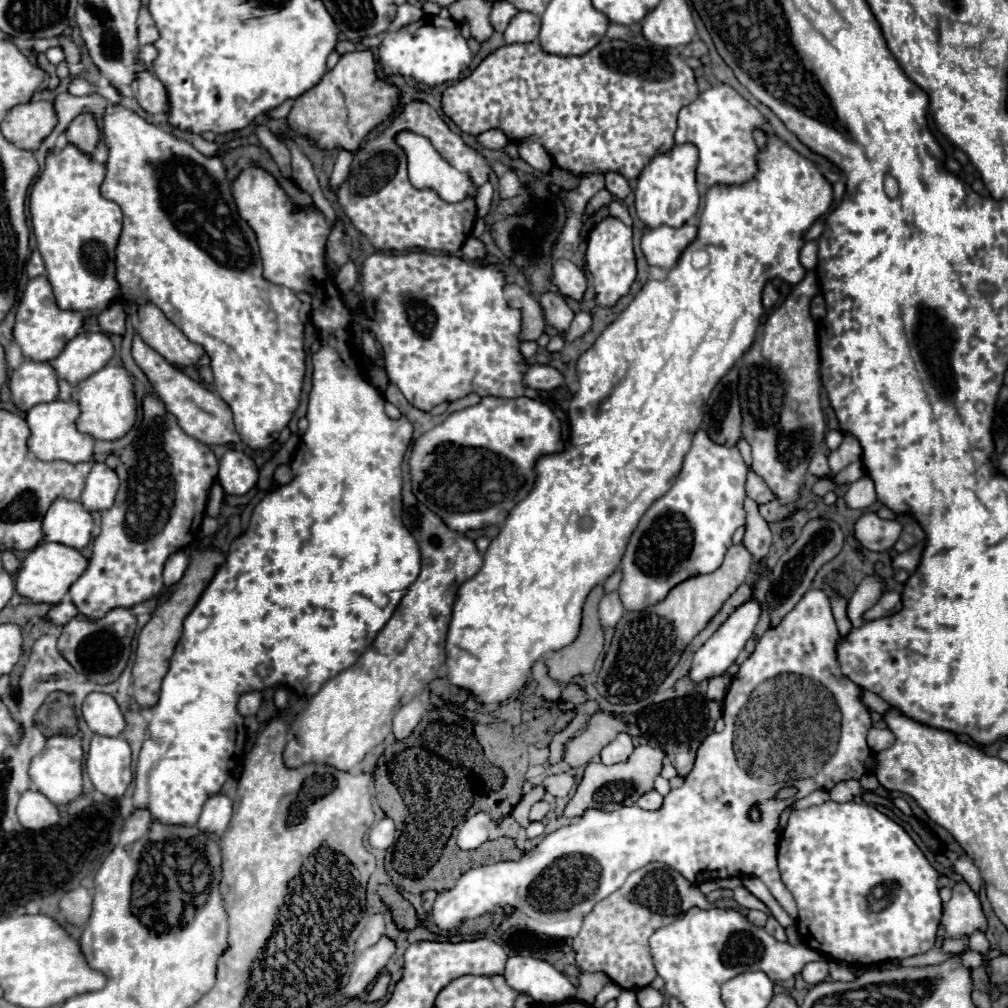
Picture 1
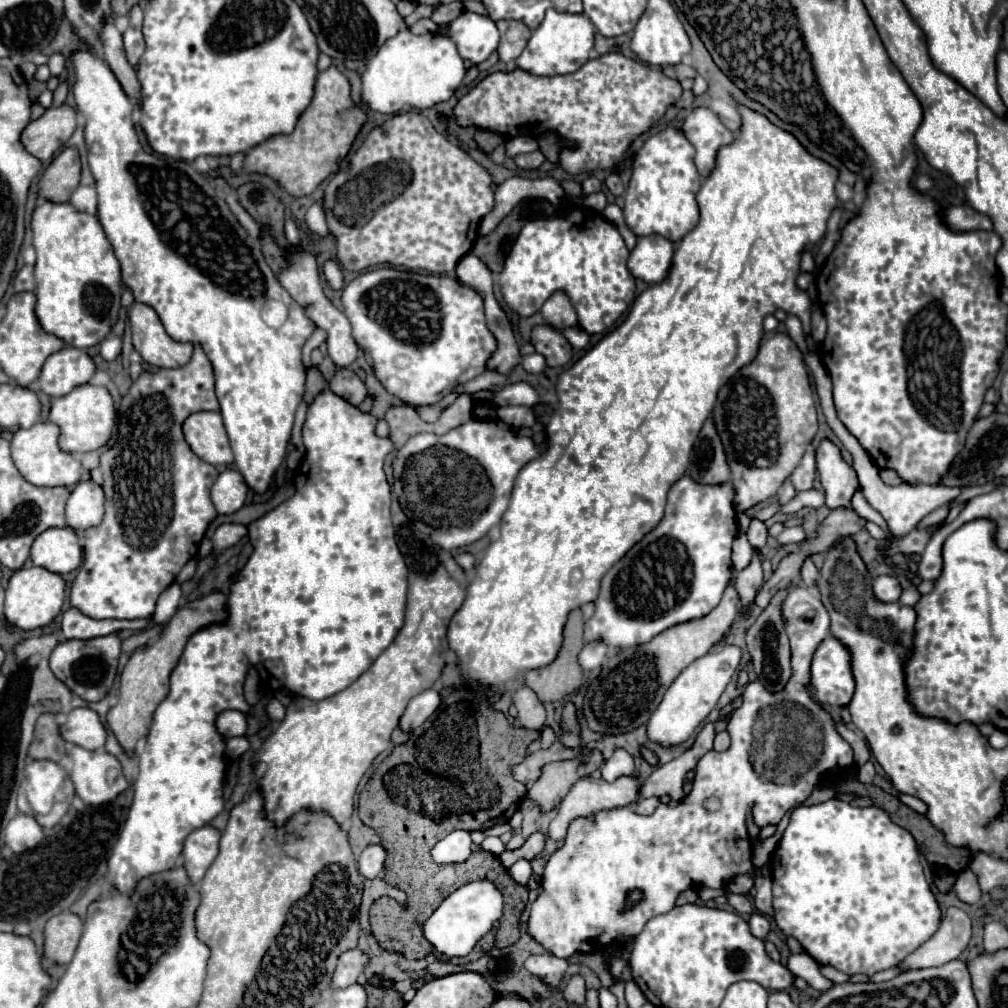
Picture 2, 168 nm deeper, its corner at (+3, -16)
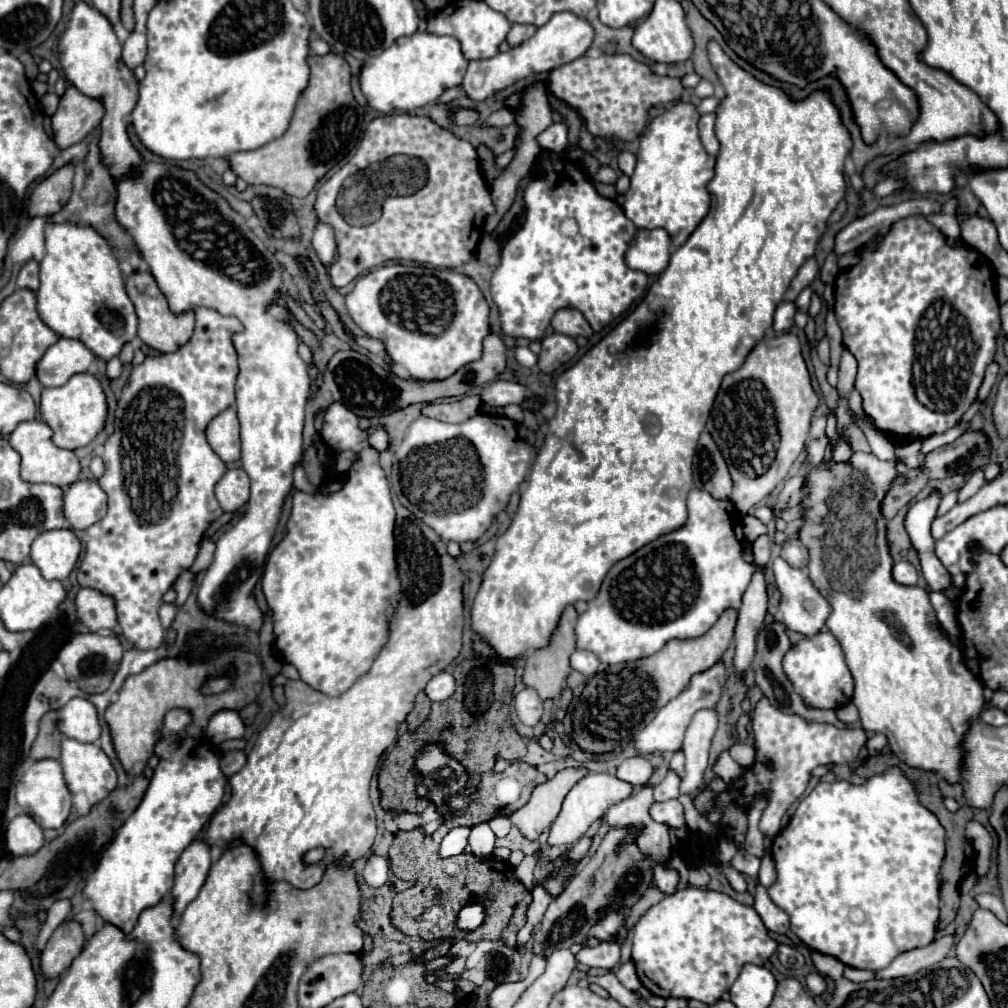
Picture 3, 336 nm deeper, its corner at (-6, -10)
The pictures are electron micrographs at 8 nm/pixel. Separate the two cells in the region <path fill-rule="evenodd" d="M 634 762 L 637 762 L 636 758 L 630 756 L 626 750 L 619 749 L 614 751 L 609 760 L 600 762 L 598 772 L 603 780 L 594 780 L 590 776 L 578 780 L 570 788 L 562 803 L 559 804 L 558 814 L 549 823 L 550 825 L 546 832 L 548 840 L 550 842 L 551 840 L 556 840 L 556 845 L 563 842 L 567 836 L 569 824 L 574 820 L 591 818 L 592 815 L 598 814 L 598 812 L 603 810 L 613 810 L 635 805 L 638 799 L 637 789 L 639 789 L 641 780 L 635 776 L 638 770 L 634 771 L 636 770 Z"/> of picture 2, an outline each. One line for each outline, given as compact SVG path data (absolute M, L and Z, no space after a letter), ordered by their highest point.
M619 749L614 751L609 760L600 762L598 772L604 781L612 783L621 776L636 775L638 770L634 771L634 762L637 762L636 758L626 750Z
M621 776L614 782L606 782L604 780L594 780L594 778L581 778L566 794L566 797L559 804L558 814L553 817L547 828L546 837L548 840L556 840L556 845L563 842L567 836L569 824L577 819L591 818L592 815L598 814L603 810L613 810L626 806L633 806L637 802L638 795L637 789L641 784L641 780L632 776Z

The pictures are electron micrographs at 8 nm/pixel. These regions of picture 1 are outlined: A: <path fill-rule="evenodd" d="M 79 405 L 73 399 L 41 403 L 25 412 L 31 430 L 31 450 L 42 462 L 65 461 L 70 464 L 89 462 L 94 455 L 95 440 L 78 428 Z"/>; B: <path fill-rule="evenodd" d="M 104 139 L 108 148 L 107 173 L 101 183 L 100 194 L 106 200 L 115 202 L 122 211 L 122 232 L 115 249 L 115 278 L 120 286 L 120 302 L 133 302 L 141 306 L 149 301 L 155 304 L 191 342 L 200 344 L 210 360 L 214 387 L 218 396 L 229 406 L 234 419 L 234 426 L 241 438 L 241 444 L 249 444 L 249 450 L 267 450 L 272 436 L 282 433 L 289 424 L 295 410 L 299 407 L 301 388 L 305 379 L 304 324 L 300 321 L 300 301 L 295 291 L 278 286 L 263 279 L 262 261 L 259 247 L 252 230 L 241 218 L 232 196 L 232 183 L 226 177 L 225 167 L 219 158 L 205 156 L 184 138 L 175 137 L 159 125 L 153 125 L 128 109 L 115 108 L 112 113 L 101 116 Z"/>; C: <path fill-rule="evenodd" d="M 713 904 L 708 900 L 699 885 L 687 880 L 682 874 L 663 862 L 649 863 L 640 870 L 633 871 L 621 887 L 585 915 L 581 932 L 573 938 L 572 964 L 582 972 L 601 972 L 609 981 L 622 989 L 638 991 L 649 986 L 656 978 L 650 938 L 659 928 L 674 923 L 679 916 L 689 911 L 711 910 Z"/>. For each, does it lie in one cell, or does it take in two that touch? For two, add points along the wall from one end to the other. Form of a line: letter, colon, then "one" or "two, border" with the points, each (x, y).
A: one
B: one
C: one

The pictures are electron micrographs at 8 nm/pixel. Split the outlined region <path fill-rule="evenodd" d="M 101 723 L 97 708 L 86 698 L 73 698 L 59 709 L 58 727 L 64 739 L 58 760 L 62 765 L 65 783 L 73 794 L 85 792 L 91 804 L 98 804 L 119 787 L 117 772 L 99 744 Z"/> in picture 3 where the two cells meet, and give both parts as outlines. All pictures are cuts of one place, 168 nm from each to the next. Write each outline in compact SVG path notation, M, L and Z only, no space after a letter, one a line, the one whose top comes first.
M73 698L59 709L58 727L64 738L98 743L102 732L101 723L97 708L86 698Z
M64 738L61 741L61 754L58 760L62 765L65 783L73 794L85 792L91 804L98 804L119 787L117 772L109 759L99 742L83 743L72 740L72 738Z

